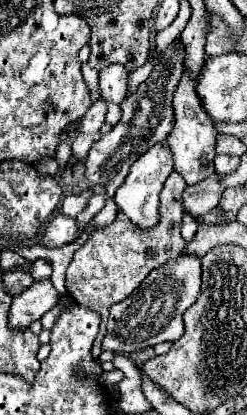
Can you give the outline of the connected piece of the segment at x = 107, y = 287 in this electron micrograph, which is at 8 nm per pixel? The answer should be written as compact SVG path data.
M171 173L161 191L161 207L159 207L159 225L155 229L135 229L123 213L117 213L115 221L107 227L95 227L85 245L81 245L67 267L65 289L69 297L89 309L95 309L101 315L101 329L93 341L91 355L101 355L101 341L105 337L105 325L109 317L109 307L129 297L141 281L157 267L163 267L169 259L179 257L185 241L181 237L181 217L183 217L183 201L179 207L179 199L183 195L185 181L179 173Z

